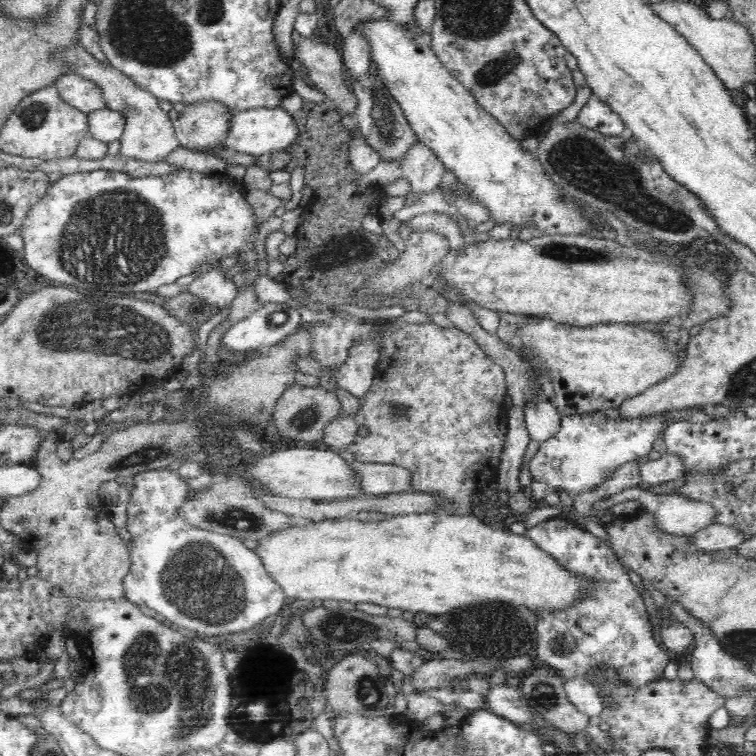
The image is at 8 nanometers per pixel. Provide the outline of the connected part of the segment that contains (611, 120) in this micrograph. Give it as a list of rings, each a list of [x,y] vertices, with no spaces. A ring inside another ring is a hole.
[[[594,94],[580,110],[577,119],[584,127],[606,136],[627,135],[626,126],[620,115]]]

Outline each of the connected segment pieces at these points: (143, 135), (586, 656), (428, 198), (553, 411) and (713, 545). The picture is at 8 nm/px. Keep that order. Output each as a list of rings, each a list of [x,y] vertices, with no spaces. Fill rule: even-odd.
[[[74,46],[58,55],[66,57],[70,72],[92,79],[102,87],[107,108],[122,111],[126,115],[127,126],[120,138],[120,154],[128,158],[154,163],[164,161],[166,156],[180,147],[168,112],[160,108],[157,98],[152,93],[142,89],[118,69],[98,64],[82,46]]]
[[[562,512],[555,517],[532,526],[525,535],[544,553],[555,560],[565,572],[575,576],[579,582],[587,582],[587,589],[583,595],[576,597],[568,608],[562,610],[535,610],[536,630],[534,648],[538,654],[539,665],[548,666],[564,680],[570,678],[585,678],[588,681],[588,672],[596,668],[614,668],[621,680],[627,686],[646,686],[664,678],[665,666],[669,663],[665,649],[658,644],[652,626],[653,616],[648,614],[642,594],[636,590],[636,585],[630,580],[630,574],[619,564],[614,551],[608,547],[602,538],[594,536],[586,528],[582,528]]]
[[[439,186],[434,188],[432,192],[428,192],[428,194],[422,194],[412,204],[405,204],[403,208],[393,214],[393,218],[399,222],[405,222],[410,221],[414,216],[428,213],[442,213],[453,218],[463,217],[456,206],[447,202],[445,192]]]
[[[546,397],[536,404],[527,404],[525,419],[530,438],[540,443],[552,438],[559,431],[562,422],[555,403],[550,403]]]
[[[714,523],[694,533],[694,543],[702,551],[717,551],[726,547],[736,547],[750,540],[752,536],[744,529],[728,523]]]

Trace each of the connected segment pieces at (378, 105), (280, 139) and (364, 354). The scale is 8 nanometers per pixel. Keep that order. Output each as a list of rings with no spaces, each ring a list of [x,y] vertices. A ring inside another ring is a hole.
[[[372,70],[366,71],[353,80],[353,89],[358,97],[357,125],[367,144],[380,152],[382,162],[402,160],[402,156],[408,152],[410,146],[414,146],[418,142],[418,138],[400,105],[384,83],[382,73],[375,71],[372,75]]]
[[[282,107],[240,111],[235,113],[232,124],[224,146],[241,154],[257,157],[270,152],[286,152],[298,141],[299,127],[294,121],[292,112],[289,113]]]
[[[379,337],[374,340],[362,340],[362,344],[352,346],[350,358],[338,372],[334,372],[336,388],[350,392],[355,397],[363,395],[371,385],[375,375],[376,363],[380,354]]]

